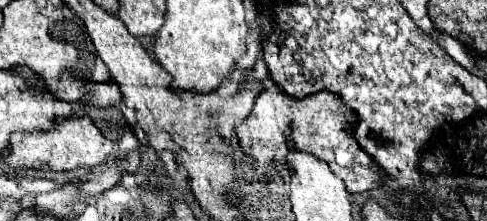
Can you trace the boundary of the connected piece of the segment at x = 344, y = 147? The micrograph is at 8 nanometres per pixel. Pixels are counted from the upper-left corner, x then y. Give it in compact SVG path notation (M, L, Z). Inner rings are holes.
M270 85L256 97L254 109L250 111L248 119L244 119L234 129L234 133L238 137L242 153L254 159L254 175L260 183L268 183L278 175L292 173L286 159L290 153L286 133L290 131L294 149L310 153L320 161L326 161L330 165L330 171L346 183L346 191L354 195L380 187L380 169L372 163L372 159L358 147L356 139L352 137L350 129L354 125L356 115L352 113L352 109L348 109L348 105L340 101L340 97L328 91L320 91L304 99L292 99L286 97L278 89L278 85Z

